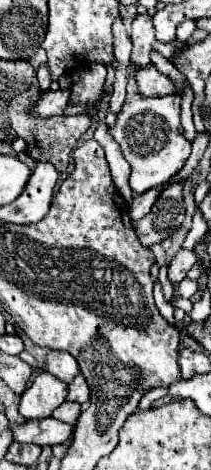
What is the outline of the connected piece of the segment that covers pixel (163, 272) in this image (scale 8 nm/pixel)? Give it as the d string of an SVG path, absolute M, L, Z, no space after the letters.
M163 265L159 268L159 275L158 275L158 279L163 287L163 294L165 299L168 302L172 301L172 297L173 297L173 287L172 284L170 283L170 281L167 278L167 271L168 271L168 265Z

